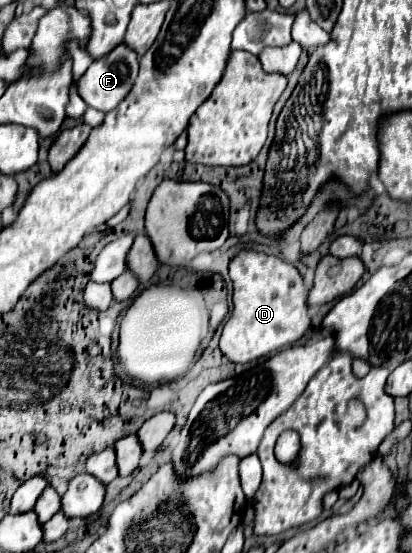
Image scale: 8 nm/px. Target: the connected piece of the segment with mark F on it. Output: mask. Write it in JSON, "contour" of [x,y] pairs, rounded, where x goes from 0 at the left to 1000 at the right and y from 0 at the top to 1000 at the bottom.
{"contour":[[[289,80],[274,94],[265,94],[255,105],[226,112],[216,119],[216,127],[201,134],[201,141],[187,148],[187,163],[192,174],[206,181],[211,192],[245,199],[245,203],[265,203],[274,195],[289,192],[289,184],[313,170],[328,141],[333,141],[333,127],[337,127],[337,105],[323,90],[313,90],[303,80]]]}

